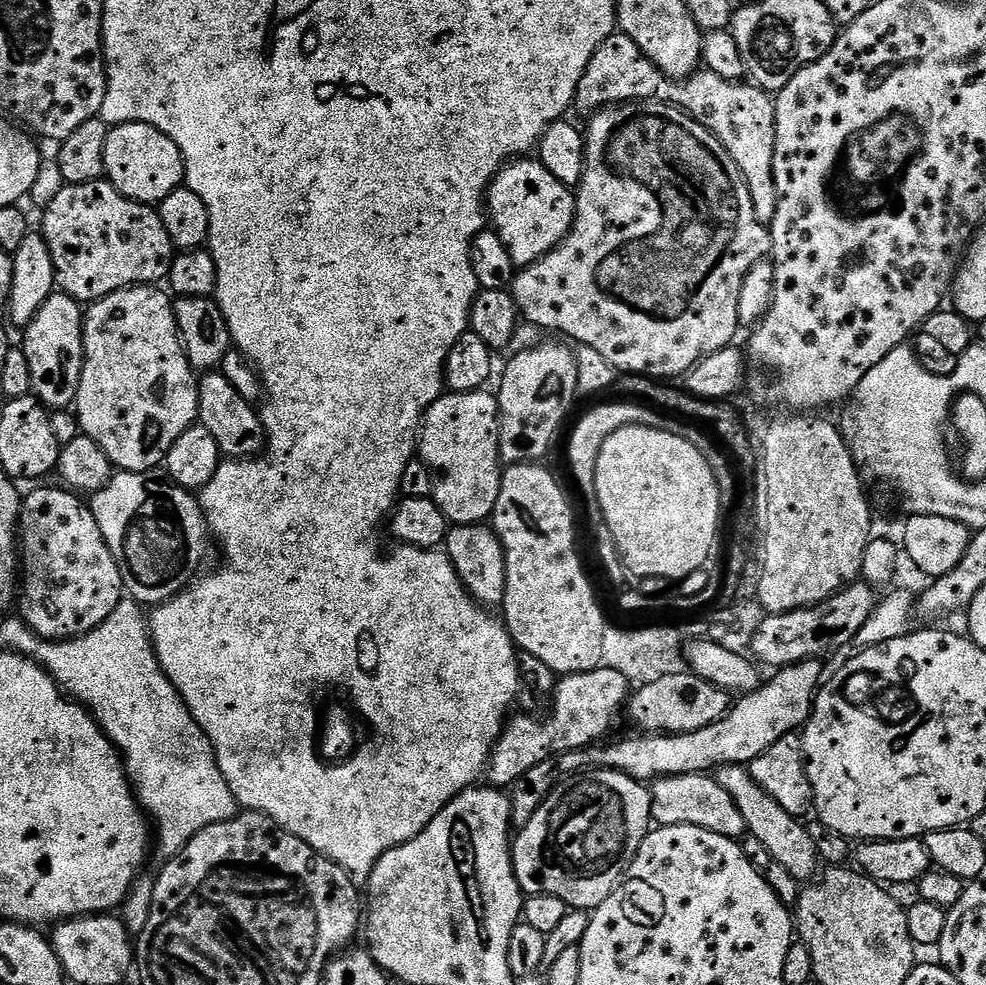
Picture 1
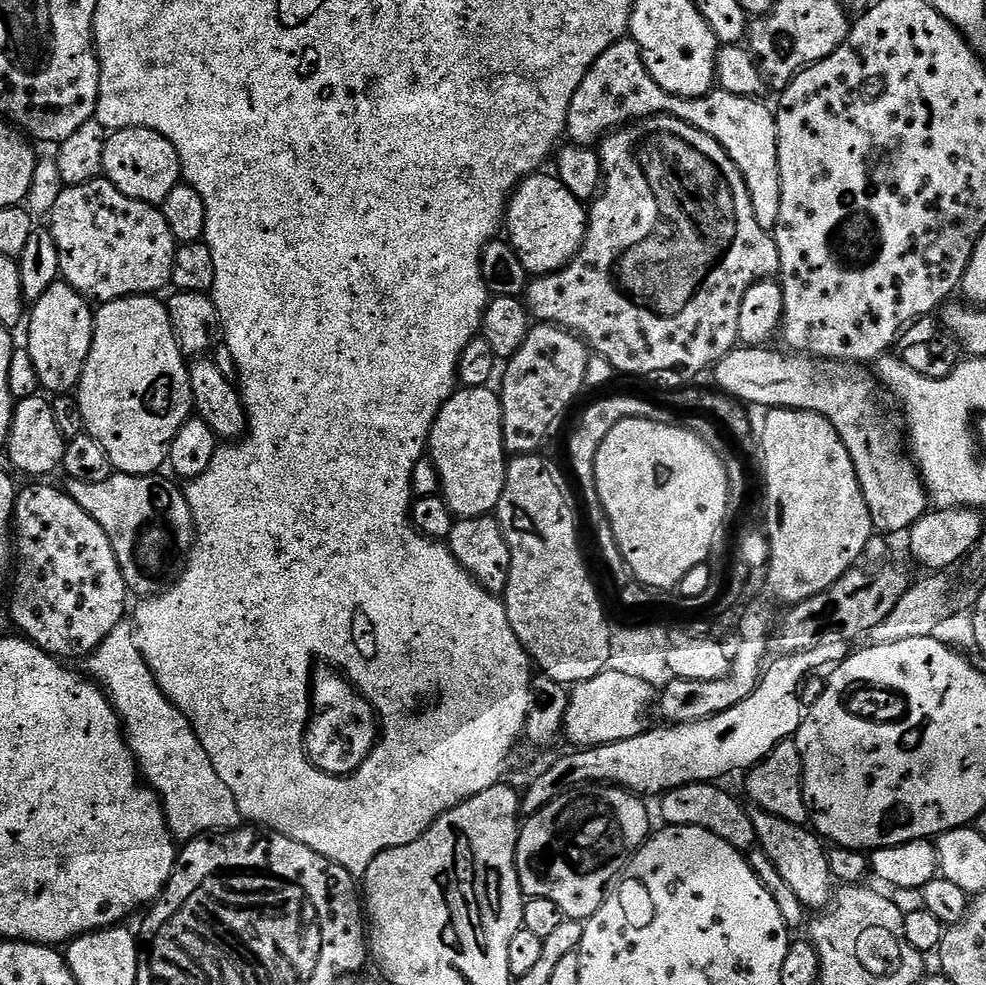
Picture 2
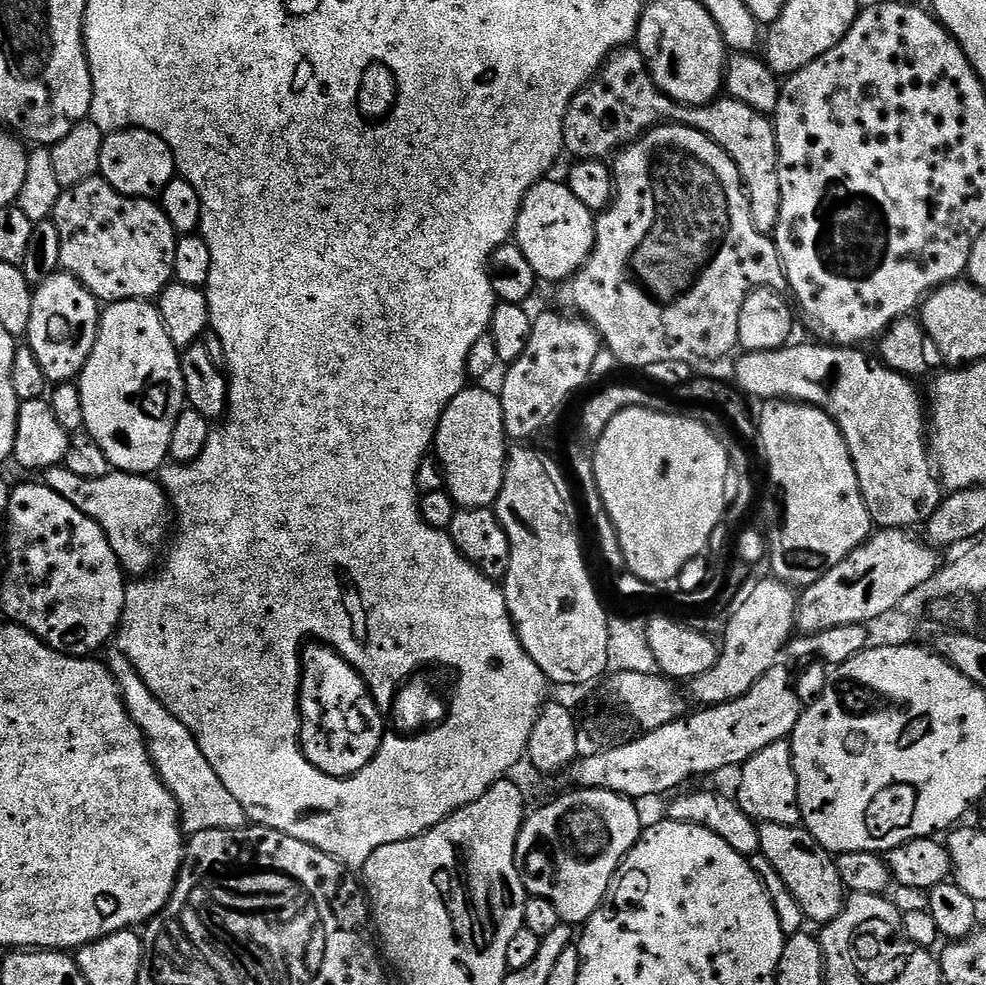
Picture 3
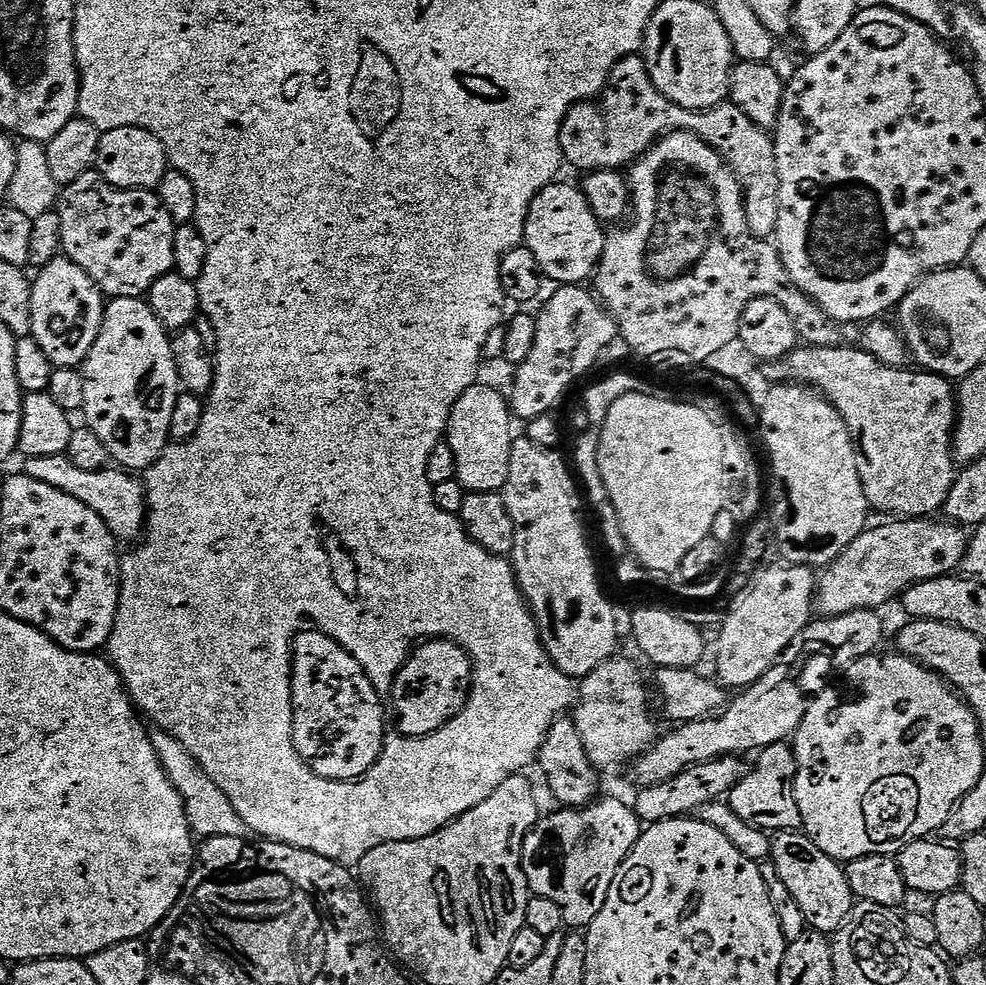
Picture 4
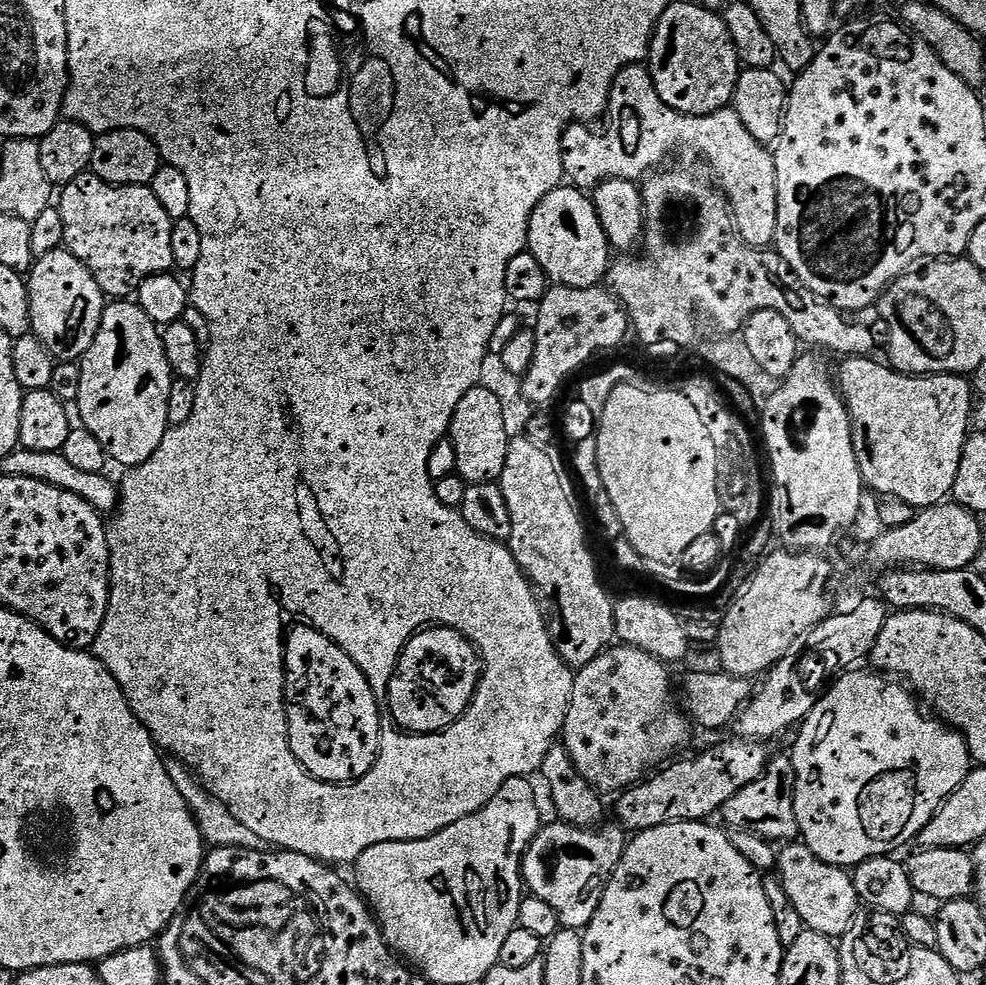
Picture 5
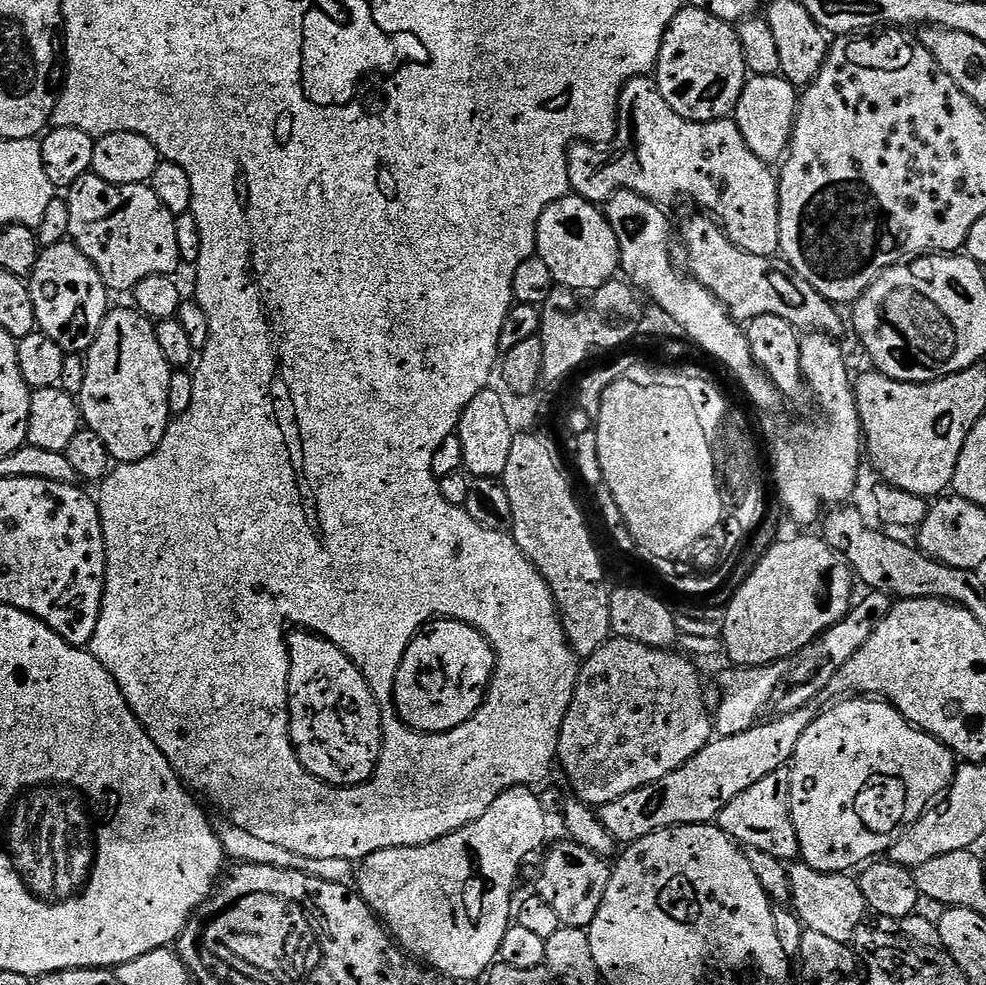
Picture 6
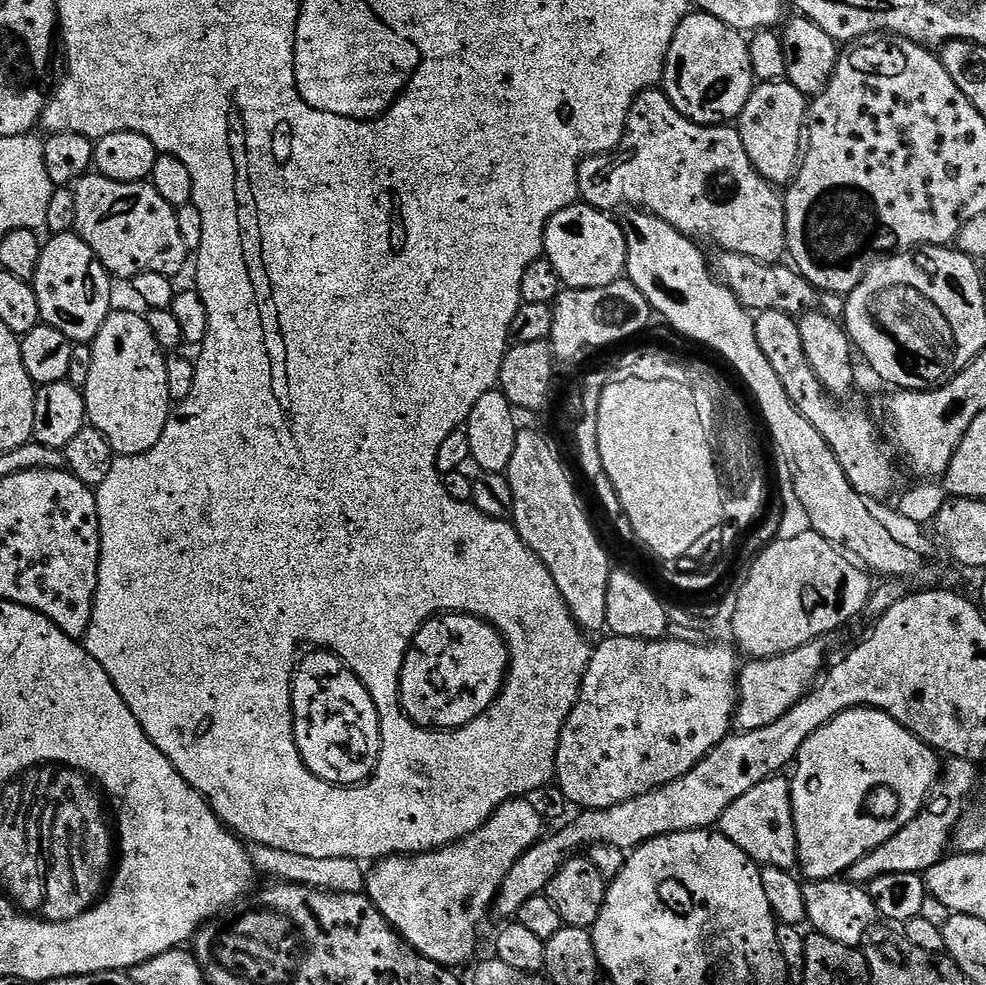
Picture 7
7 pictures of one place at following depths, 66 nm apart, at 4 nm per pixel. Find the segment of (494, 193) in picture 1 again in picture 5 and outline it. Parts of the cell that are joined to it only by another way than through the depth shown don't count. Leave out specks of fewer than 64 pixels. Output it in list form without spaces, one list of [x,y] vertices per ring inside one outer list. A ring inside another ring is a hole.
[[[575,186],[555,188],[534,210],[530,218],[527,251],[542,262],[549,281],[569,290],[592,290],[605,279],[614,260],[602,222],[591,199]]]

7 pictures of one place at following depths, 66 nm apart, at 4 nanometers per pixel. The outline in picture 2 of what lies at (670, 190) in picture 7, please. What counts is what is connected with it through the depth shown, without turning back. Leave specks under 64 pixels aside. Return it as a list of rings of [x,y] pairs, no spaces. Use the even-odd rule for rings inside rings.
[[[625,38],[614,42],[608,47],[601,56],[596,59],[594,66],[590,66],[590,70],[586,74],[586,78],[582,78],[582,82],[578,86],[578,90],[574,90],[574,98],[570,98],[570,110],[568,111],[568,127],[566,129],[566,136],[573,144],[581,146],[592,146],[597,143],[605,134],[627,125],[629,122],[635,122],[643,119],[645,116],[673,116],[682,122],[686,122],[690,126],[694,126],[698,130],[702,130],[706,134],[710,134],[722,146],[722,150],[726,150],[726,154],[734,162],[734,166],[738,166],[738,170],[742,174],[742,178],[748,187],[750,194],[750,202],[754,206],[754,218],[758,218],[758,226],[762,226],[762,230],[772,232],[778,222],[778,210],[782,210],[782,182],[780,181],[780,171],[778,170],[778,130],[776,129],[776,114],[771,107],[767,108],[764,105],[763,99],[754,96],[743,96],[742,94],[730,94],[723,90],[713,90],[711,92],[703,93],[699,96],[675,96],[666,90],[662,90],[662,86],[658,86],[658,82],[654,82],[654,78],[650,78],[650,74],[646,70],[646,66],[642,62],[642,54],[639,46],[630,38]]]

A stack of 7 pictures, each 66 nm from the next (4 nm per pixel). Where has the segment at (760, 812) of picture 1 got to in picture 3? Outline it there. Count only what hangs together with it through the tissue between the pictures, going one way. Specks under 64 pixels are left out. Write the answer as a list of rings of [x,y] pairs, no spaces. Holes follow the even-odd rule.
[[[760,824],[759,855],[768,859],[769,866],[780,875],[785,890],[796,899],[797,906],[804,911],[805,918],[813,920],[816,926],[828,924],[844,911],[846,889],[839,877],[834,856],[824,849],[805,827]]]

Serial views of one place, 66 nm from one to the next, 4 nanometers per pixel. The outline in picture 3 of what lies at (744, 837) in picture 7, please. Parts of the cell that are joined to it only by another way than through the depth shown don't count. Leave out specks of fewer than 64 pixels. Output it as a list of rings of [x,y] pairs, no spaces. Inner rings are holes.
[[[787,739],[766,746],[766,750],[758,750],[758,754],[751,756],[739,772],[740,789],[734,792],[734,799],[752,820],[791,828],[801,823],[798,778],[792,765],[792,745]]]

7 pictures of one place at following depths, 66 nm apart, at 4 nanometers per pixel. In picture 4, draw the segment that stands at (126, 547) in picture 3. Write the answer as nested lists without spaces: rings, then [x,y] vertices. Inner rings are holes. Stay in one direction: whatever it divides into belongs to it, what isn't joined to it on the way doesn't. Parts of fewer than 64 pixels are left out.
[[[51,456],[50,458],[27,457],[23,461],[23,475],[34,478],[38,482],[46,482],[46,486],[54,486],[54,490],[62,490],[62,494],[70,494],[70,498],[78,498],[82,506],[90,506],[94,514],[106,522],[110,534],[118,542],[132,540],[136,542],[141,539],[146,528],[146,493],[143,483],[135,480],[135,475],[124,470],[105,470],[95,472],[94,470],[82,470],[70,462],[70,458],[63,456]]]

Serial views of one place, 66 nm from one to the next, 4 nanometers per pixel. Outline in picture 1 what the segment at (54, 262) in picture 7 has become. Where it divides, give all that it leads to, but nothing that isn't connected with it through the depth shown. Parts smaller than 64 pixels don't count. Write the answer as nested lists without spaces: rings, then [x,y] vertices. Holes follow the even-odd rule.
[[[53,291],[26,326],[22,341],[26,362],[30,362],[31,395],[49,410],[68,410],[75,405],[80,375],[84,369],[84,317],[81,301],[65,292]]]

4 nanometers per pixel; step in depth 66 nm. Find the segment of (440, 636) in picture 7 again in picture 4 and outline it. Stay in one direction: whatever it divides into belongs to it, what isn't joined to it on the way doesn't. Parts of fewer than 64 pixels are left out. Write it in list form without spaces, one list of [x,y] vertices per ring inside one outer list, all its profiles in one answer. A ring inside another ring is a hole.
[[[430,640],[421,643],[412,649],[408,661],[402,666],[402,670],[392,683],[390,693],[390,708],[396,711],[396,720],[400,723],[399,735],[409,738],[430,736],[439,728],[445,728],[450,721],[458,715],[468,701],[468,689],[472,686],[473,674],[472,660],[462,651],[458,645],[450,640]]]

